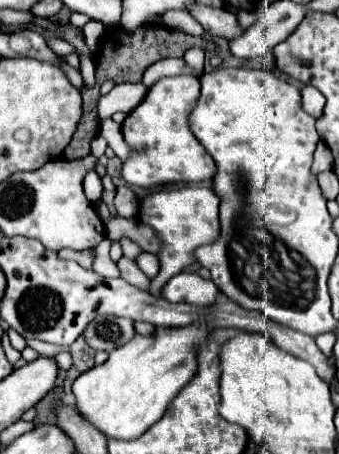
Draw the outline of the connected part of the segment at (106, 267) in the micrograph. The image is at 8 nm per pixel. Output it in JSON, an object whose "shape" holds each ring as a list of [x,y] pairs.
{"shape":[[[103,239],[103,243],[99,243],[93,251],[95,251],[95,261],[93,261],[93,269],[103,275],[103,277],[119,277],[119,269],[115,267],[115,263],[109,257],[109,239]]]}

